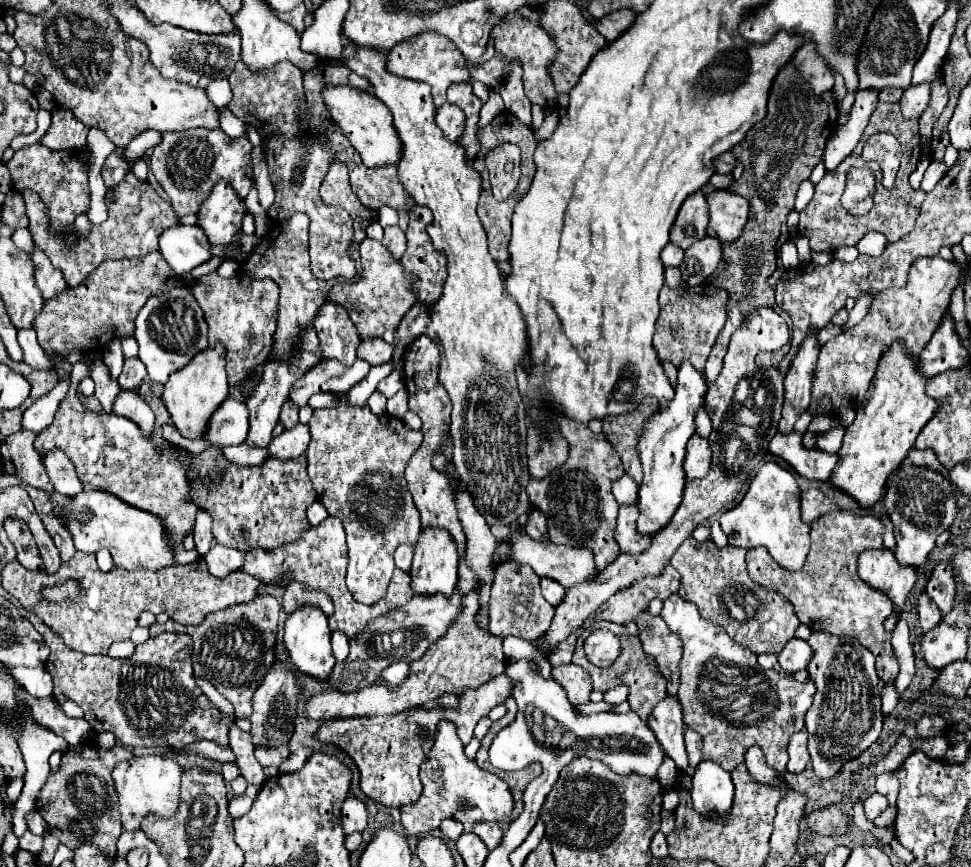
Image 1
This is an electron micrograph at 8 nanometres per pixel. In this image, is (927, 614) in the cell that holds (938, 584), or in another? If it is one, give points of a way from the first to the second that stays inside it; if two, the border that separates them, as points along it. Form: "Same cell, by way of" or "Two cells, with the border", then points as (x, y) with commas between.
Two cells, with the border (923, 590), (936, 602), (943, 615)

